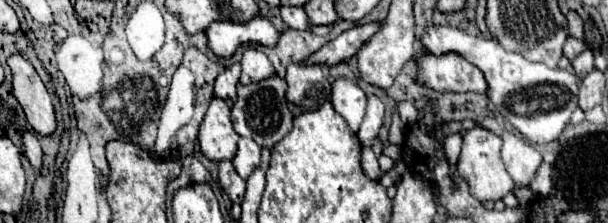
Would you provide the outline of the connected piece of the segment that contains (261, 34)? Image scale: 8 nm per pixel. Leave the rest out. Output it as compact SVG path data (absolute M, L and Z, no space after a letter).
M266 16L254 18L248 24L234 22L214 22L206 30L208 48L218 58L230 58L242 44L262 44L274 46L280 38L280 32L272 26Z

